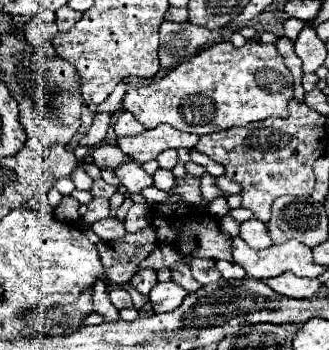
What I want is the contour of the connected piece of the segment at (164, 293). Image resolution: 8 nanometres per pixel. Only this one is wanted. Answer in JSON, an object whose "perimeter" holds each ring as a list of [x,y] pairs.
{"perimeter":[[[162,281],[162,283],[156,283],[156,287],[150,291],[150,305],[156,313],[174,311],[186,295],[188,293],[180,285],[172,281]]]}

